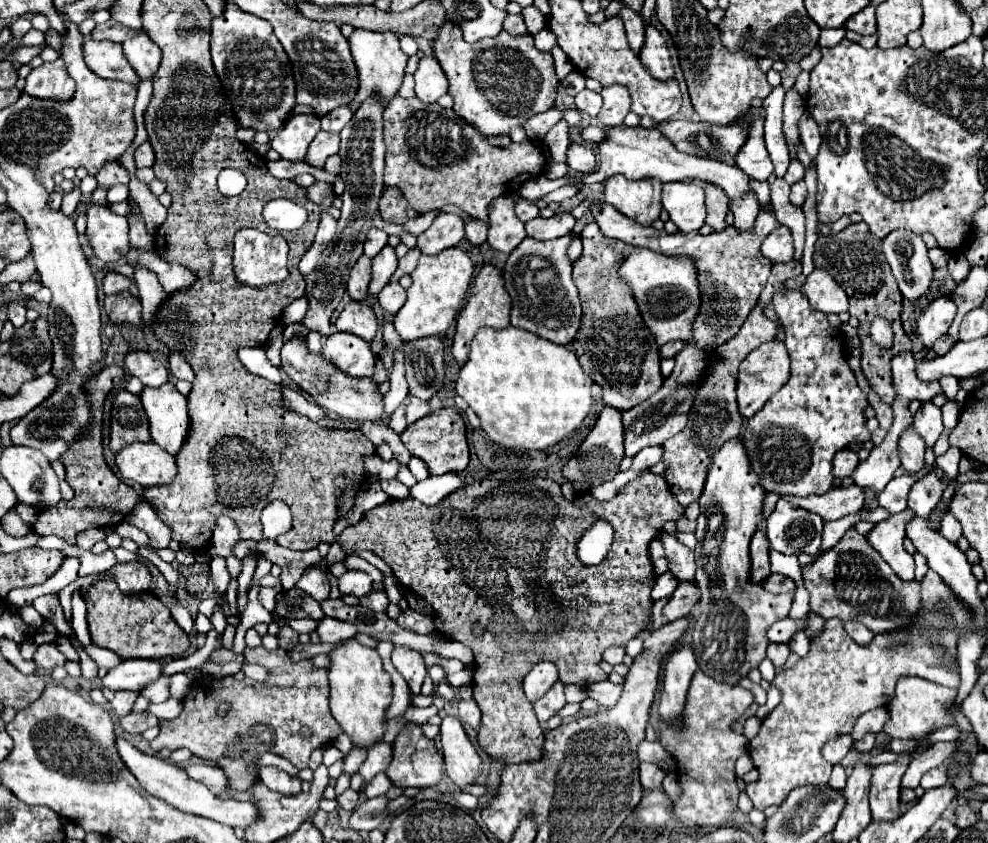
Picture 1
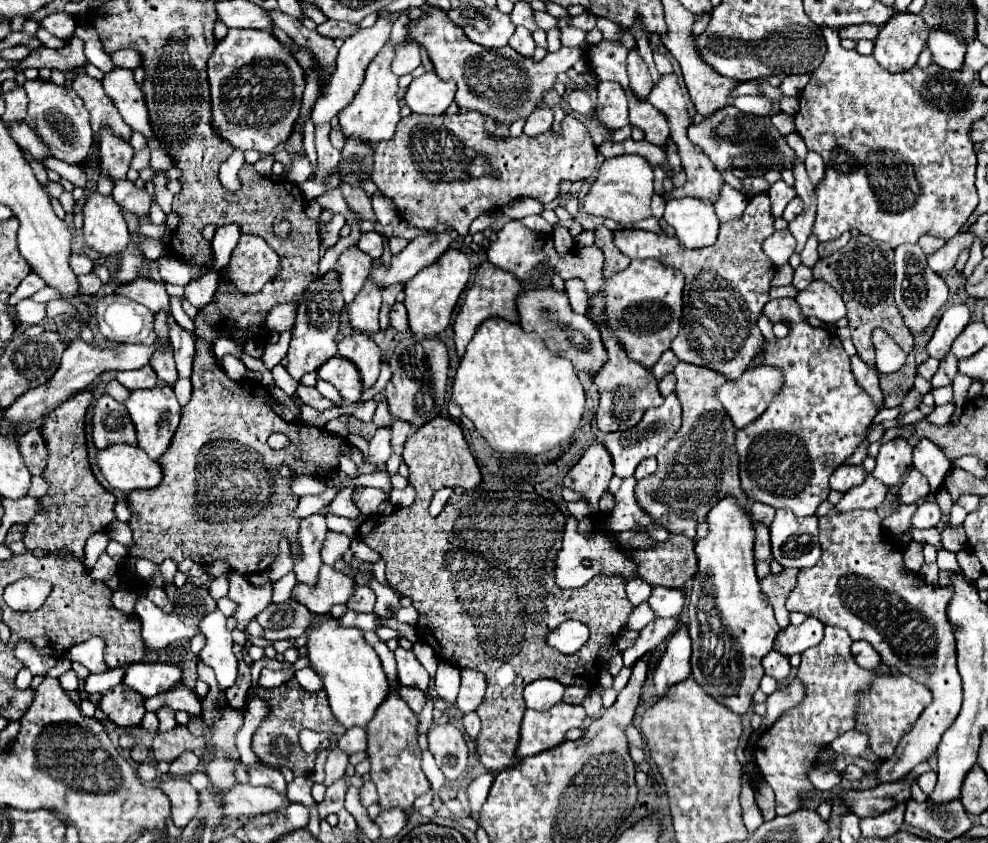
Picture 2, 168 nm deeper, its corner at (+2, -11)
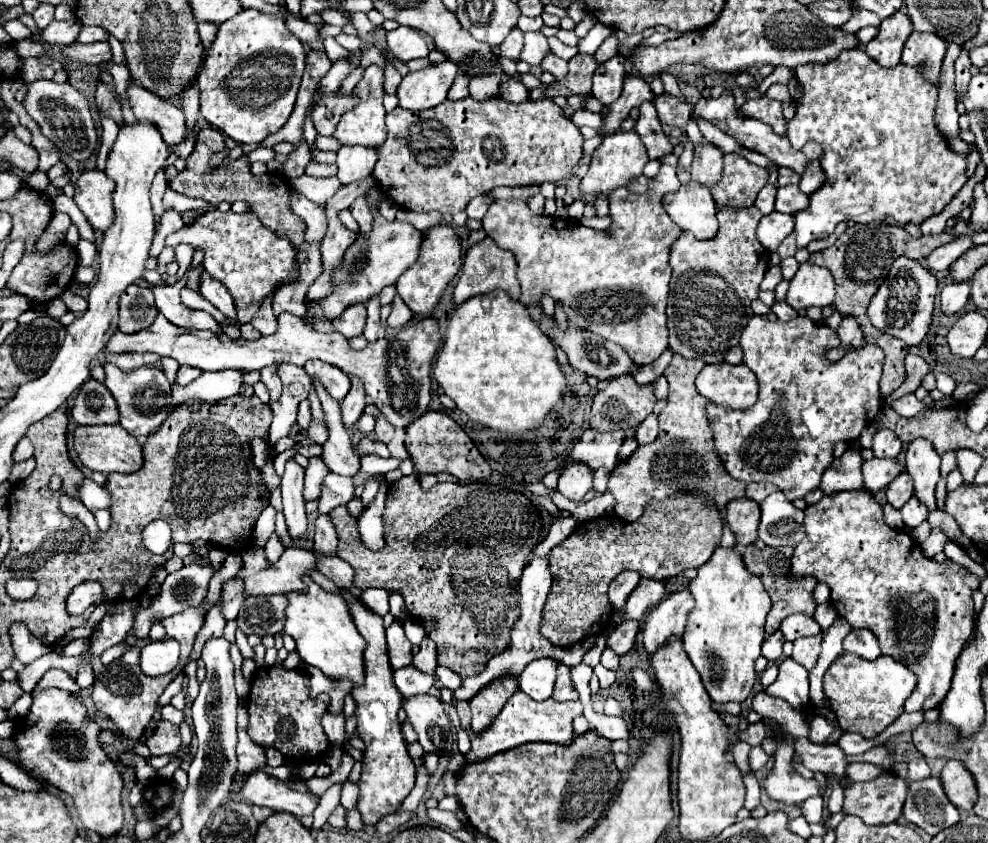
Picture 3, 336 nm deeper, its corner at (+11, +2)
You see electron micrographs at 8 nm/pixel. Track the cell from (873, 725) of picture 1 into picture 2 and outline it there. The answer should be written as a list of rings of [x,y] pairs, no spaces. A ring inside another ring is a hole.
[[[849,730],[847,734],[841,734],[839,738],[835,738],[829,748],[837,754],[851,754],[851,756],[861,756],[867,748],[867,742],[865,740],[865,734],[857,732],[857,730]]]

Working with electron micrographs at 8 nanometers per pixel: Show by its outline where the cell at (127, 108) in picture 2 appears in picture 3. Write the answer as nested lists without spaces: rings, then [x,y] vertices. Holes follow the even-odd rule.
[[[132,83],[126,91],[126,101],[138,121],[148,121],[160,129],[160,135],[168,145],[176,145],[184,139],[186,125],[184,113],[170,101],[162,101],[144,87]]]

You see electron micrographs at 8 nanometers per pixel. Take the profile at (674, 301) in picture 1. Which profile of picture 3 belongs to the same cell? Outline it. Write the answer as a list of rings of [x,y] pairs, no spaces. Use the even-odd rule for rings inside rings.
[[[662,165],[658,175],[650,179],[650,191],[646,195],[636,195],[636,193],[630,193],[628,189],[616,189],[609,195],[609,208],[610,217],[612,217],[612,225],[608,227],[608,233],[606,235],[604,231],[596,231],[596,229],[590,229],[590,227],[584,227],[582,223],[578,221],[572,221],[572,219],[560,219],[560,217],[548,217],[548,215],[536,215],[528,209],[526,205],[526,199],[500,199],[500,201],[494,201],[486,213],[486,217],[482,219],[482,227],[486,231],[488,237],[494,239],[494,243],[502,249],[508,249],[514,253],[516,257],[516,265],[518,265],[518,281],[522,285],[522,297],[520,301],[524,305],[528,303],[538,303],[542,293],[550,293],[556,301],[560,301],[564,305],[564,311],[566,311],[566,317],[572,321],[572,325],[576,325],[578,329],[586,329],[586,331],[592,331],[592,333],[598,333],[602,335],[604,339],[612,341],[612,343],[618,343],[634,361],[638,361],[636,365],[648,365],[652,363],[666,347],[668,347],[668,329],[666,329],[666,299],[668,299],[668,283],[670,283],[670,275],[672,275],[672,269],[670,269],[670,263],[668,263],[668,249],[672,245],[672,241],[678,237],[680,229],[678,225],[668,217],[668,213],[664,211],[662,207],[662,197],[670,191],[678,191],[680,189],[680,181],[676,177],[676,169],[670,167],[670,165]]]

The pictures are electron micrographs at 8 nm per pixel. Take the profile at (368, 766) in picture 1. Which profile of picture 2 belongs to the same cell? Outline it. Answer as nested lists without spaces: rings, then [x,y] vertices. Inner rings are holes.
[[[369,780],[369,782],[365,782],[365,786],[361,788],[361,804],[367,808],[367,806],[371,806],[371,804],[375,804],[375,802],[377,802],[377,790],[375,790],[373,782]]]

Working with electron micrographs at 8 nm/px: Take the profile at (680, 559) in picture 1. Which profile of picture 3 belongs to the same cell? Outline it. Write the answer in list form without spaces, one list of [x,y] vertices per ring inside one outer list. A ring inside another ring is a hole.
[[[640,579],[638,587],[628,597],[622,611],[626,613],[626,619],[642,619],[652,605],[658,605],[666,597],[666,583],[654,581],[654,579]]]

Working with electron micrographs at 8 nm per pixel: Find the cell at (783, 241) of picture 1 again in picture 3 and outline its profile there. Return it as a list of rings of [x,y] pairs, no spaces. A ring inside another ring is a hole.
[[[772,211],[770,215],[764,215],[760,219],[758,225],[758,241],[768,249],[768,251],[776,251],[778,245],[786,239],[788,233],[792,233],[794,229],[794,219],[792,215],[784,215],[784,213],[776,213]]]

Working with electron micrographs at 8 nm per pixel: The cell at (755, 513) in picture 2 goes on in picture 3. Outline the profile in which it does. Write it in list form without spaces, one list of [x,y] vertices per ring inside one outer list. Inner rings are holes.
[[[750,483],[746,487],[746,497],[750,497],[752,501],[758,503],[758,501],[764,501],[764,497],[768,497],[774,491],[778,491],[778,487],[772,483]]]

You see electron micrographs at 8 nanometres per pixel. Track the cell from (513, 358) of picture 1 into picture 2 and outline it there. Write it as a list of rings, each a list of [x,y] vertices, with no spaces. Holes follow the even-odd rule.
[[[489,318],[477,328],[457,366],[451,394],[489,446],[507,454],[535,456],[555,448],[577,430],[585,412],[585,392],[573,364],[553,354],[535,332],[525,332],[519,324],[503,318]]]

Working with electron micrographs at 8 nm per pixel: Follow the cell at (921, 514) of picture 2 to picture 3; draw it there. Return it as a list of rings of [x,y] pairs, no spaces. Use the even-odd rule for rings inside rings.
[[[910,497],[908,503],[904,503],[904,507],[900,511],[902,511],[904,523],[910,529],[918,527],[926,519],[926,515],[928,515],[928,509],[924,509],[924,503],[922,501],[916,501],[916,497]]]

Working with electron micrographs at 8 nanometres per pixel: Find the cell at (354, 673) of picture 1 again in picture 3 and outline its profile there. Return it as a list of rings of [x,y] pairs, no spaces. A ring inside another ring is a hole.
[[[308,579],[306,593],[288,593],[286,625],[284,631],[294,637],[296,651],[306,665],[320,669],[332,681],[350,681],[352,689],[360,687],[364,681],[364,645],[344,597],[338,593],[326,593],[320,585]]]

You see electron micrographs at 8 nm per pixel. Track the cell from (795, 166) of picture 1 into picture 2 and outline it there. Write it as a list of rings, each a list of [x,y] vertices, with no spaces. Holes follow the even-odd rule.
[[[783,180],[775,182],[769,190],[769,198],[771,198],[771,214],[773,218],[781,218],[787,202],[791,202],[791,198],[795,196],[795,190],[791,186],[787,186]]]

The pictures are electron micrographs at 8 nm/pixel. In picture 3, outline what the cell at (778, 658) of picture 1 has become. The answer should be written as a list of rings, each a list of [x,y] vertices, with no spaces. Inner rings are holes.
[[[780,631],[766,637],[766,641],[762,643],[762,657],[766,657],[768,661],[778,661],[782,657],[782,643],[784,643],[784,637]]]

